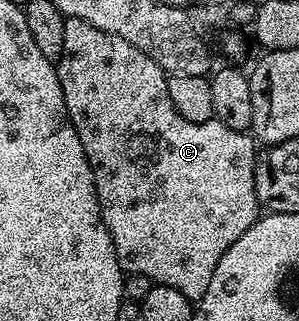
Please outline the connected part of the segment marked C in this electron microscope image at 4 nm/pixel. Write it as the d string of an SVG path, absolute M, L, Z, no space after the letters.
M65 17L66 33L62 36L62 56L55 63L56 75L62 84L62 92L66 100L66 112L78 132L78 140L82 140L82 148L86 152L86 160L92 169L94 184L96 185L96 199L100 202L100 215L106 224L106 228L112 237L116 263L120 265L124 274L137 274L138 276L150 276L154 284L169 286L182 296L190 300L198 300L210 288L210 280L214 276L214 268L218 268L218 260L226 256L226 248L256 223L262 207L254 192L254 168L258 157L258 146L251 133L226 128L226 124L217 122L203 122L194 124L182 116L170 104L170 92L168 91L168 75L146 52L134 48L122 36L114 36L110 32L102 32L102 28L94 28L94 24L86 24L86 20Z

